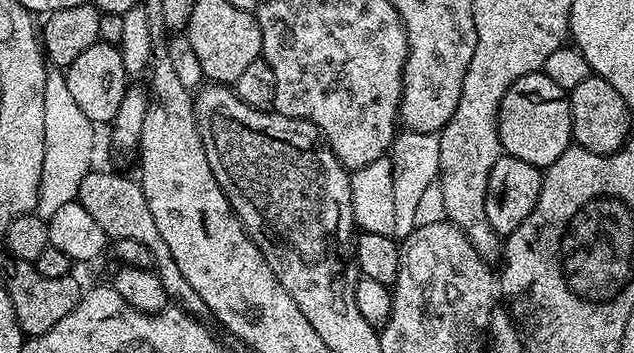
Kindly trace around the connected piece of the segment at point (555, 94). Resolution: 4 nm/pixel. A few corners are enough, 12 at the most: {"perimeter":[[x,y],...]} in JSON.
{"perimeter":[[541,72],[500,102],[505,155],[545,170],[571,147],[567,89]]}

